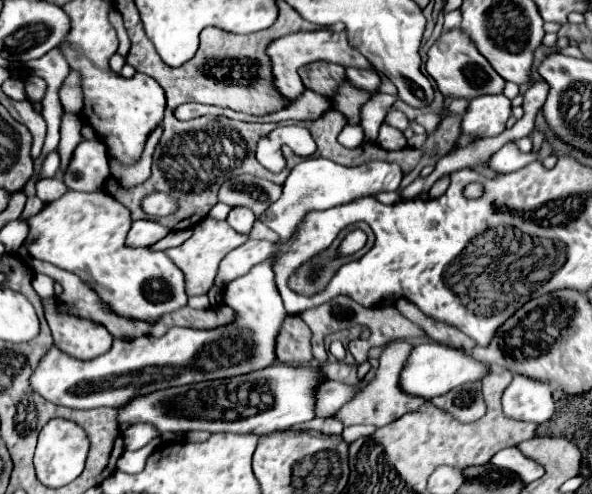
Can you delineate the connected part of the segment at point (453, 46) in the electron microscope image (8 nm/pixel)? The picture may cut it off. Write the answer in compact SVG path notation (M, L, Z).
M460 27L444 31L430 47L426 73L436 81L436 87L442 95L464 97L464 99L474 99L486 93L500 93L506 85L506 81L498 73L494 73L494 67L486 61L486 57L478 53L476 45L460 31Z

